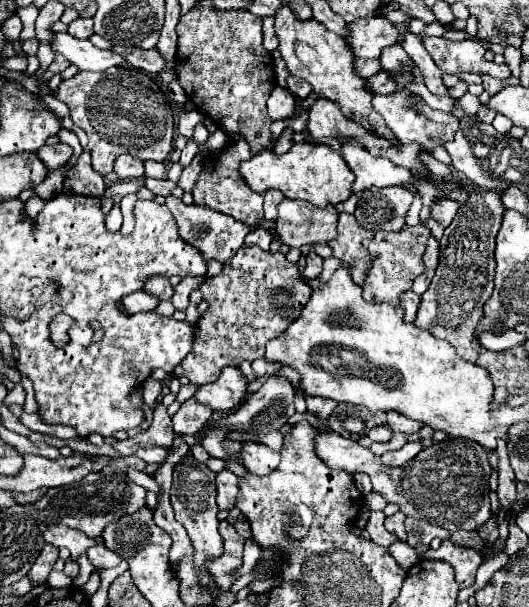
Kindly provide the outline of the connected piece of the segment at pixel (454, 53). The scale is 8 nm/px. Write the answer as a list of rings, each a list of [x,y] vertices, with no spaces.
[[[425,38],[425,50],[433,56],[435,64],[447,74],[461,74],[461,72],[475,72],[475,74],[489,74],[495,78],[509,78],[511,70],[507,66],[487,64],[485,62],[485,46],[479,40],[463,40],[451,42],[445,38]]]

